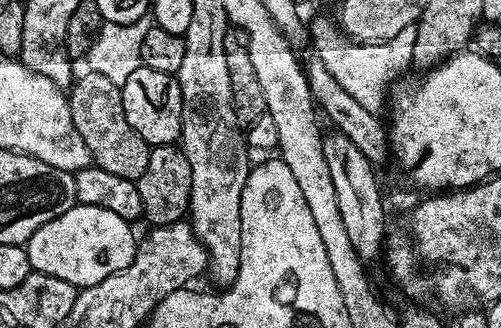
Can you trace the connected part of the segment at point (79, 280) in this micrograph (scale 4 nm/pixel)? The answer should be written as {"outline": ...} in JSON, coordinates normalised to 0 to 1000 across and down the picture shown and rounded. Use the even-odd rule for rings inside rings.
{"outline":[[[150,622],[96,671],[96,683],[72,695],[48,744],[62,826],[114,841],[118,854],[136,854],[136,866],[158,878],[200,866],[200,854],[224,841],[224,829],[240,829],[263,805],[267,771],[275,765],[267,695],[216,634]]]}

